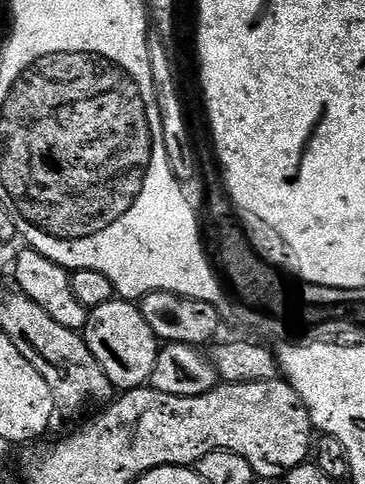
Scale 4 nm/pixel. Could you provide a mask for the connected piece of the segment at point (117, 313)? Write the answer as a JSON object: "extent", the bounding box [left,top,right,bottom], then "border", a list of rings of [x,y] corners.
{"extent":[81,298,161,390],"border":[[[116,298],[105,302],[105,306],[90,309],[87,325],[81,329],[81,335],[116,390],[141,388],[150,381],[161,342],[153,330],[149,330],[149,322],[141,318],[138,303]]]}

